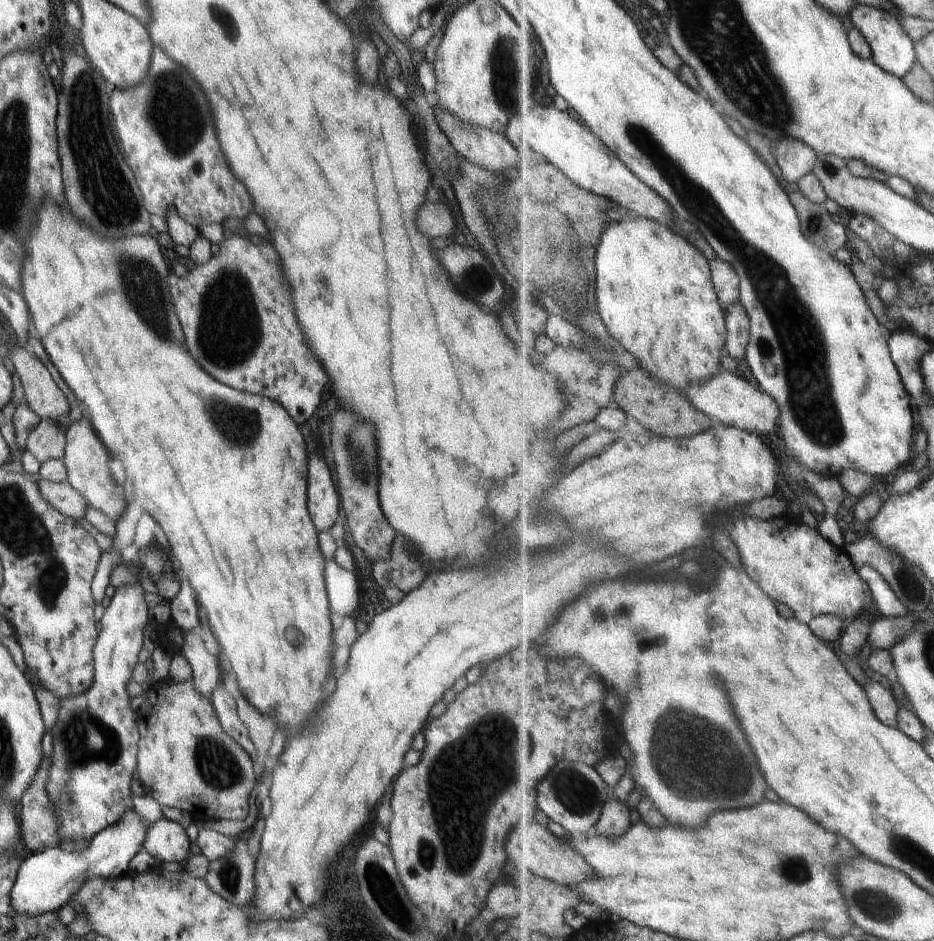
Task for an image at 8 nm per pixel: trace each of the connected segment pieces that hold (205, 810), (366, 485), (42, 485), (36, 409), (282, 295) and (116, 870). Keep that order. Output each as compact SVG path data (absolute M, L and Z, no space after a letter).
M169 678L152 682L150 690L145 694L148 700L137 711L137 777L146 795L152 796L161 806L188 812L193 821L202 819L211 823L221 819L244 820L250 812L252 786L256 780L252 759L222 730L214 708L194 690L192 679L188 682L174 682Z
M344 410L332 412L330 451L336 466L337 494L346 512L346 523L356 548L360 548L371 562L388 560L396 533L390 528L376 494L378 466L376 466L374 428L370 424L364 424L362 418L348 414Z
M42 479L36 482L44 500L48 500L58 512L72 519L84 518L88 502L68 482L52 483Z
M12 346L10 348L6 362L16 369L24 389L23 400L26 406L32 410L33 414L40 418L40 420L49 420L54 422L54 424L58 424L62 430L66 430L71 423L71 420L68 418L70 406L67 398L58 389L44 364L35 356L30 355L25 348L20 348L20 346Z
M230 235L220 245L219 254L205 264L189 264L187 274L182 277L173 272L168 276L168 290L187 348L192 358L217 382L276 400L288 410L296 424L306 424L320 404L328 376L300 334L290 304L290 288L280 272L276 250L264 242L252 244L248 238Z
M135 811L128 812L120 818L120 822L110 828L102 830L97 836L94 836L88 842L88 848L82 852L66 852L60 846L52 846L52 848L44 848L40 852L35 852L26 859L20 870L17 872L17 878L14 882L12 891L10 892L10 906L14 908L15 914L20 916L38 916L44 912L56 911L64 904L72 901L72 896L82 888L82 884L88 878L106 878L106 879L119 879L126 875L129 871L129 863L138 853L141 852L144 840L146 840L146 824L142 822L140 817Z

